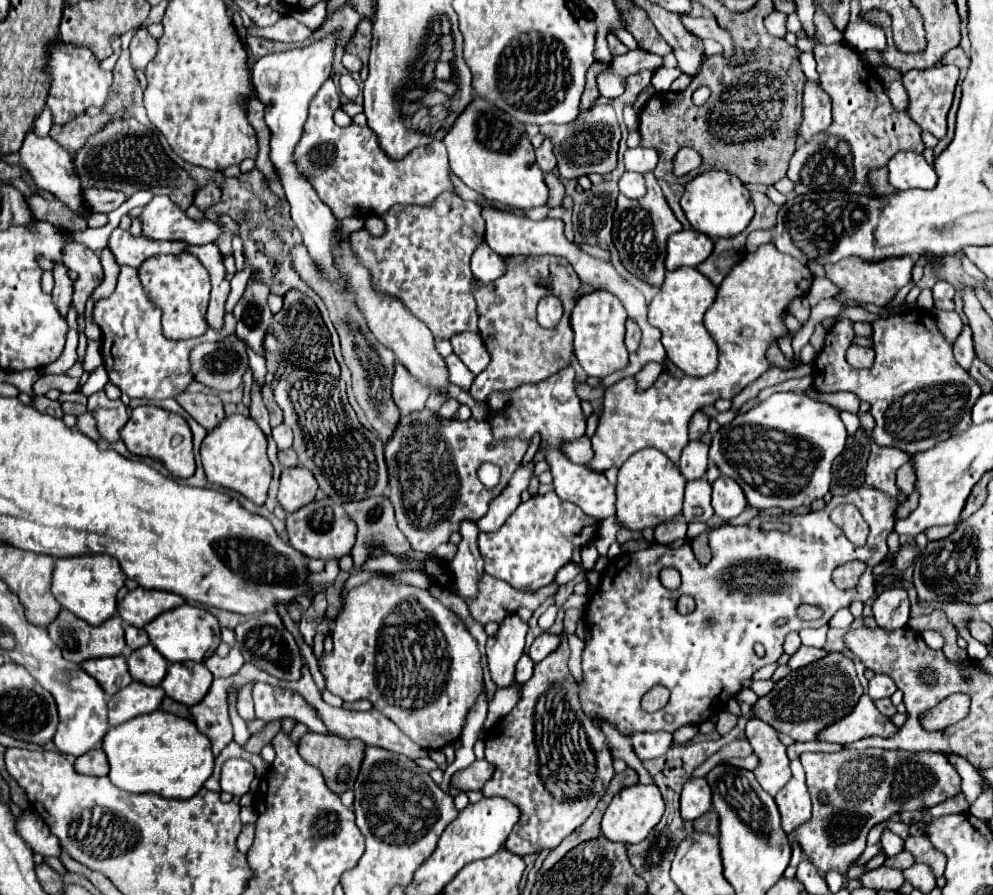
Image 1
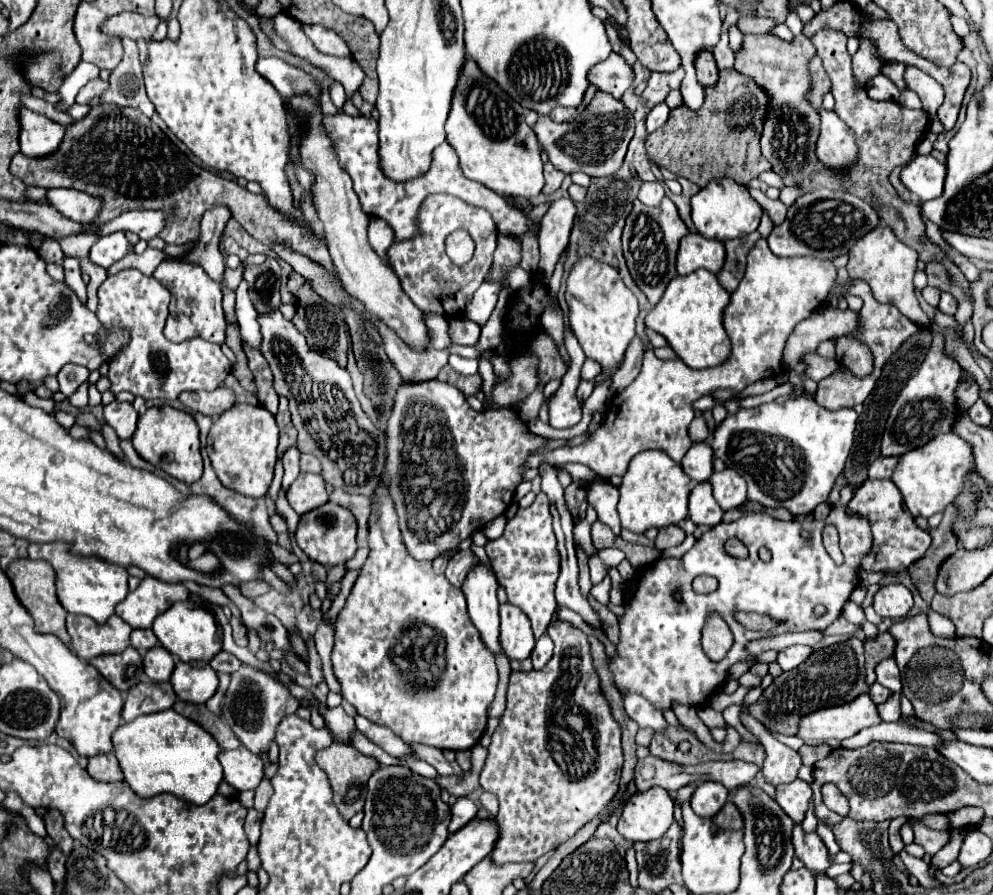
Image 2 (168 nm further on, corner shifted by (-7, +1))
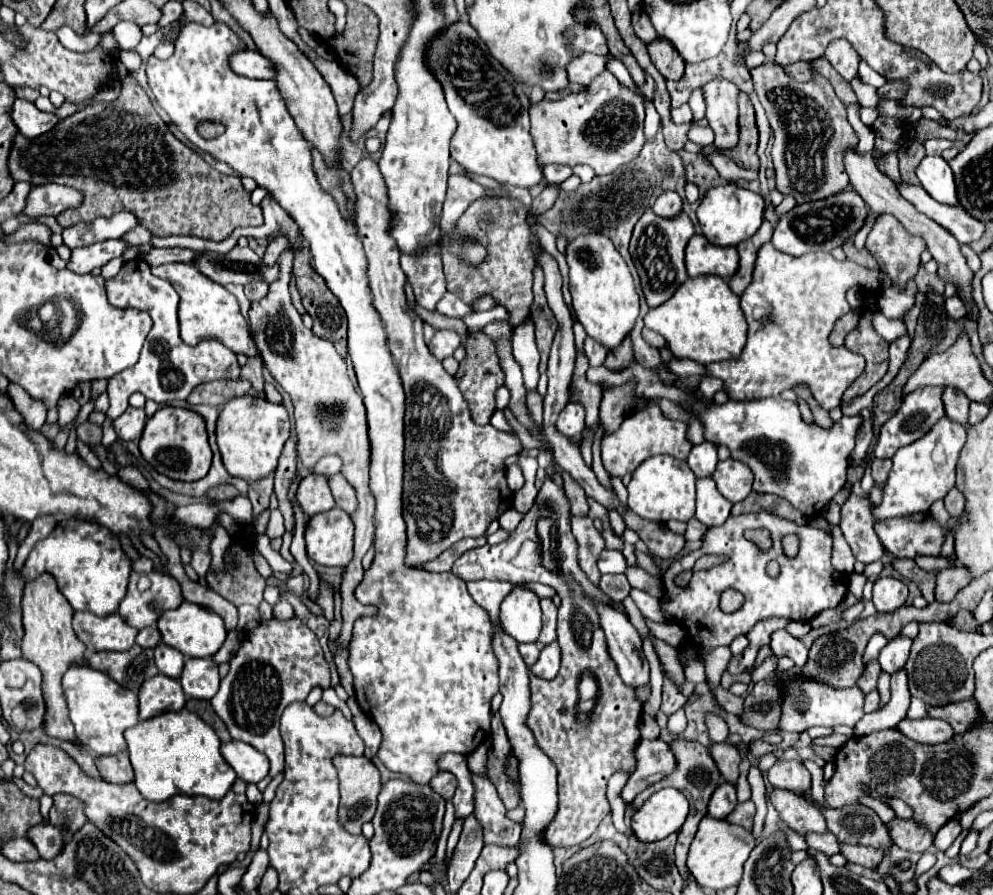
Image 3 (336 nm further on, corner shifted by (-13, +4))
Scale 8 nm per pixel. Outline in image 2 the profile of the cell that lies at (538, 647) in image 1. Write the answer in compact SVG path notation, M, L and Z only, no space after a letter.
M544 634L536 642L536 646L532 650L532 656L530 656L532 664L534 664L534 670L542 670L548 664L548 660L552 658L552 648L554 648L554 644L552 644L552 640L550 640L548 634Z

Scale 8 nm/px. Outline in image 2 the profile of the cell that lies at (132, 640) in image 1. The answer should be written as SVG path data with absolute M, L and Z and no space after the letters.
M132 630L132 646L144 656L150 648L158 646L156 634L152 630Z

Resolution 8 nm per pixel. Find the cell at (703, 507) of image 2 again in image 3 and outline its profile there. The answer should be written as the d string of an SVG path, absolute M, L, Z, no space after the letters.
M712 477L698 479L696 483L696 519L708 527L722 525L730 515L732 503L726 501L718 489Z

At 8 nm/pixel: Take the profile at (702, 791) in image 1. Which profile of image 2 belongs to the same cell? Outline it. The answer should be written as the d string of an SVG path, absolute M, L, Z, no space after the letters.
M698 784L690 804L698 816L712 818L722 810L726 800L728 800L728 790L722 784Z

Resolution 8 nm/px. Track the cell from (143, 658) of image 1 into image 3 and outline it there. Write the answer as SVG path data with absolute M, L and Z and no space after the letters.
M160 643L154 649L154 661L156 661L156 667L160 673L174 677L174 679L180 677L182 667L184 667L184 655L180 651L176 651L174 647L168 647L164 643Z

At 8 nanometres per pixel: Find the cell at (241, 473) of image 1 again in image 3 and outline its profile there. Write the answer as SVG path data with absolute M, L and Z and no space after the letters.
M236 397L228 401L220 415L216 425L216 443L224 461L226 471L232 477L246 479L248 483L260 481L276 471L278 457L282 453L282 447L290 435L290 419L282 405L274 405L266 401L264 397Z

